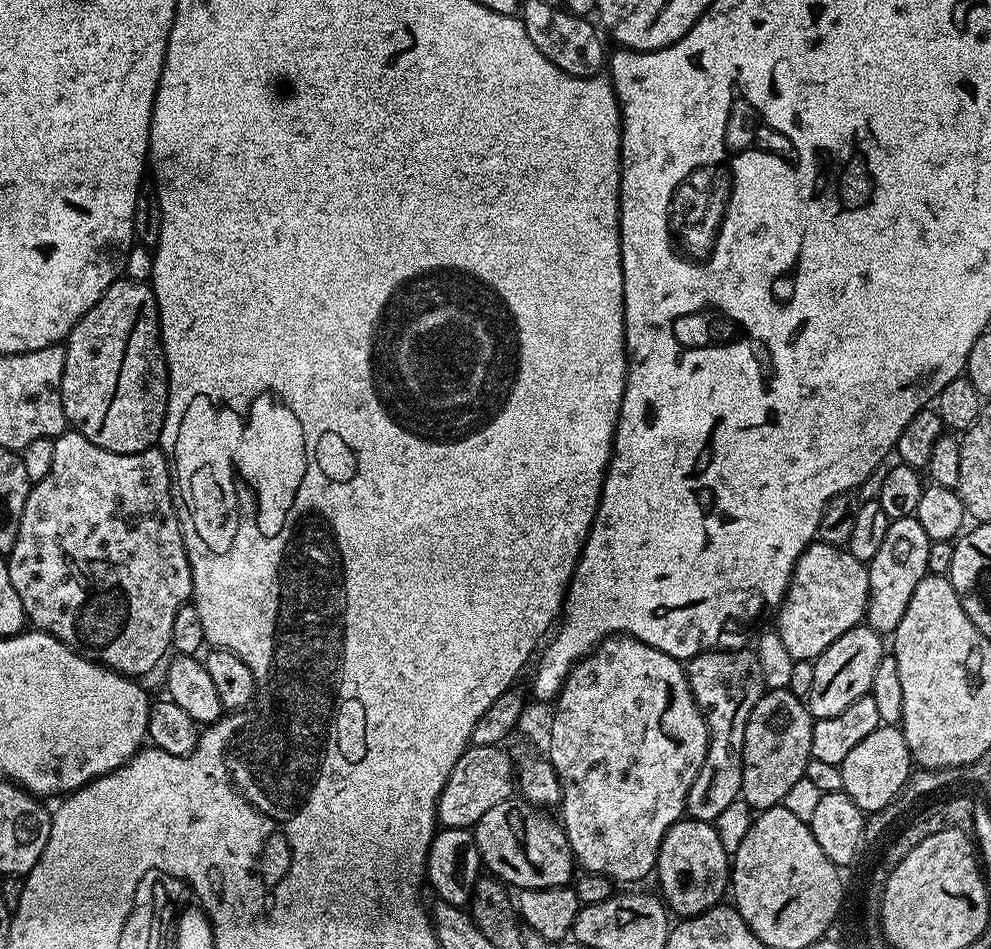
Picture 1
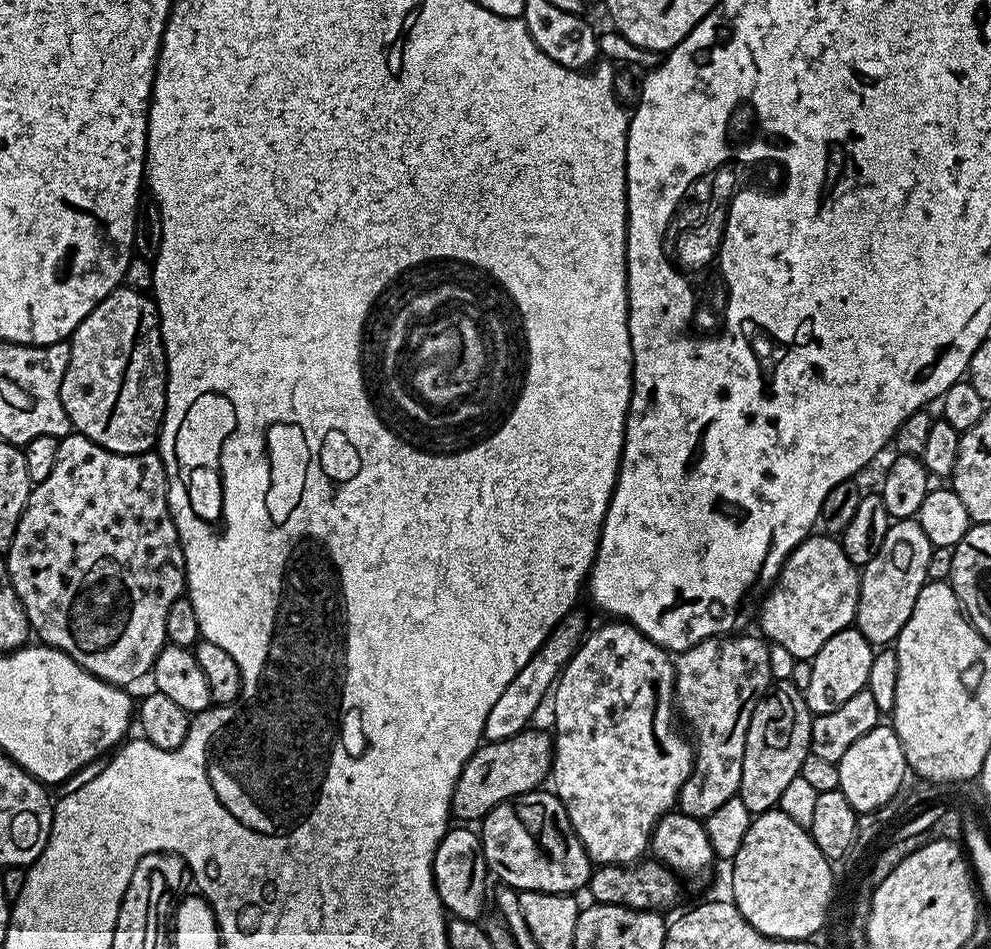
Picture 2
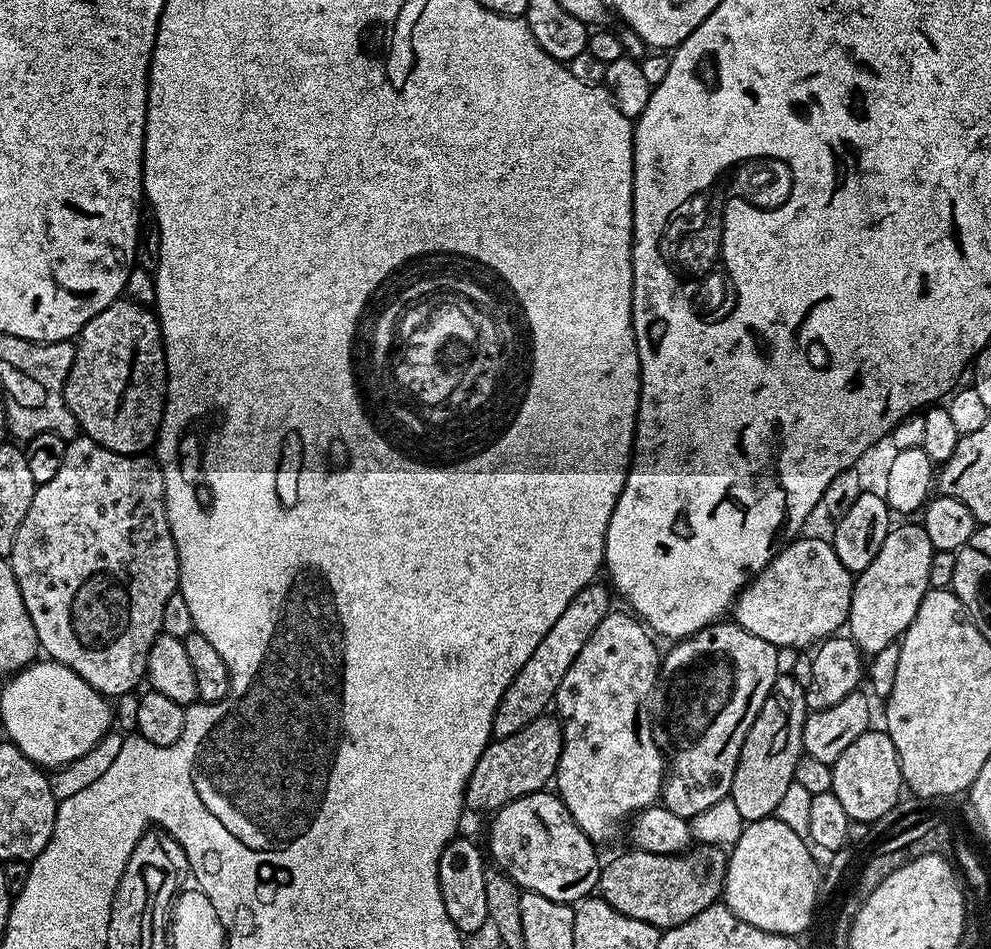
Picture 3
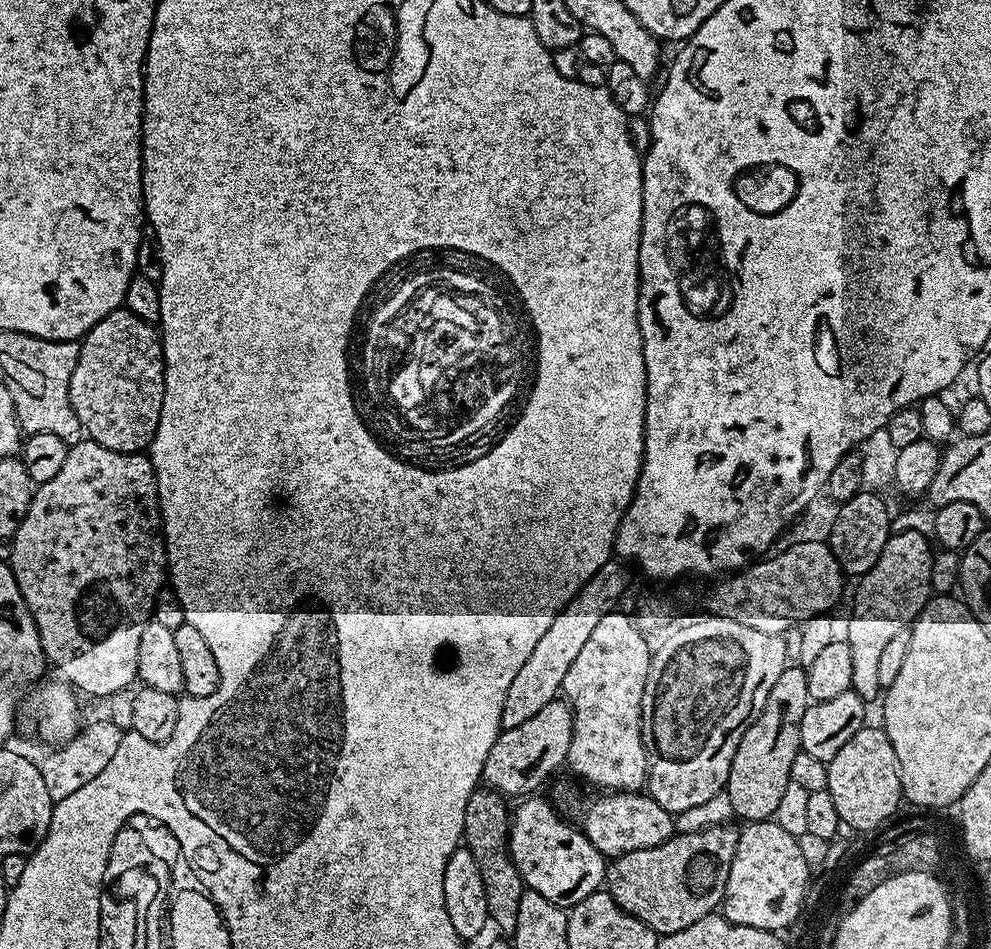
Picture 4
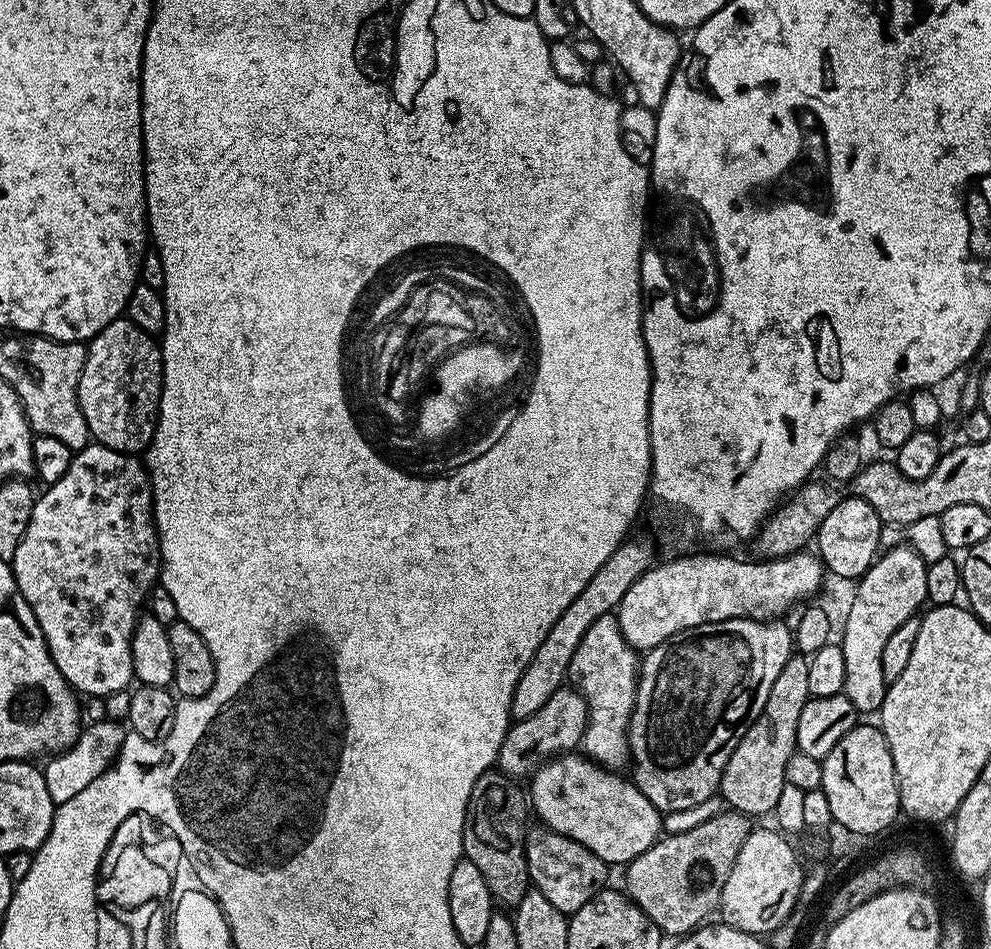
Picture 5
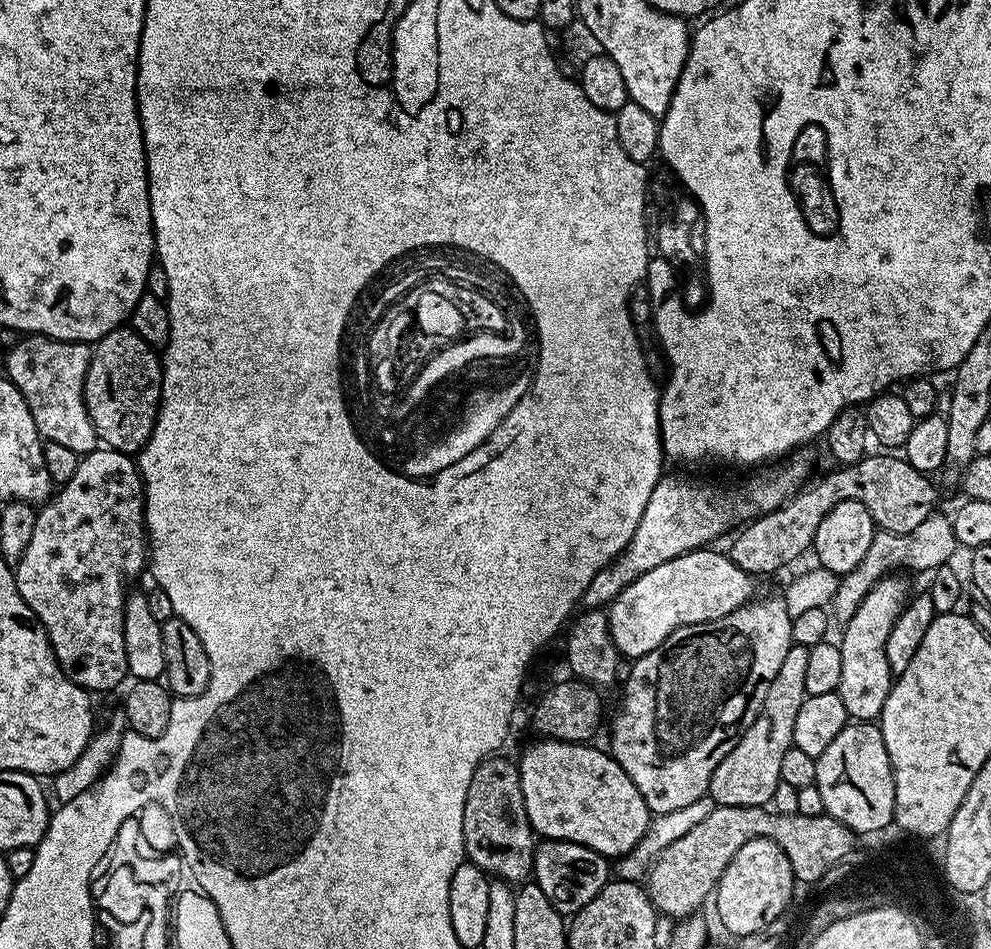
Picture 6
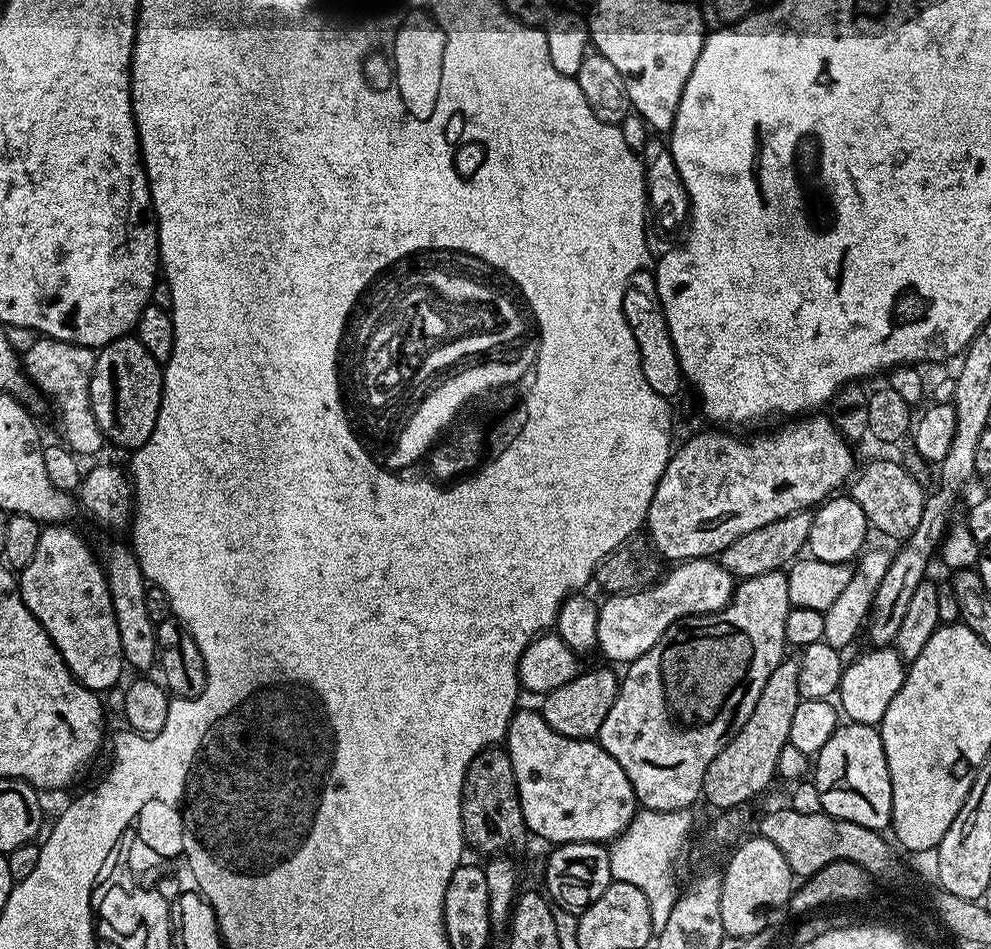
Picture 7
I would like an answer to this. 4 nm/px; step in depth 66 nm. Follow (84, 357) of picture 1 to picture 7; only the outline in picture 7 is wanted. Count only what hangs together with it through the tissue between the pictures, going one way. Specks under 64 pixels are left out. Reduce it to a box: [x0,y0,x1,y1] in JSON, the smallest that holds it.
[90,334,164,450]

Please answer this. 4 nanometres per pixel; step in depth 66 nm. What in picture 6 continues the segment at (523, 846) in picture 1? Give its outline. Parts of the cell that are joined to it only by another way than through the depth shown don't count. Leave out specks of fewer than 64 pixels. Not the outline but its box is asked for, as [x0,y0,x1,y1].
[532,840,610,914]

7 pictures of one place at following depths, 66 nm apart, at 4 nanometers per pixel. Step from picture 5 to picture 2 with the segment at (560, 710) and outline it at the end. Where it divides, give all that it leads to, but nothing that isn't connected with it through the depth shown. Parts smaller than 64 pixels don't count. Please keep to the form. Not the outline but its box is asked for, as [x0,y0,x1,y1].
[452,730,554,822]

